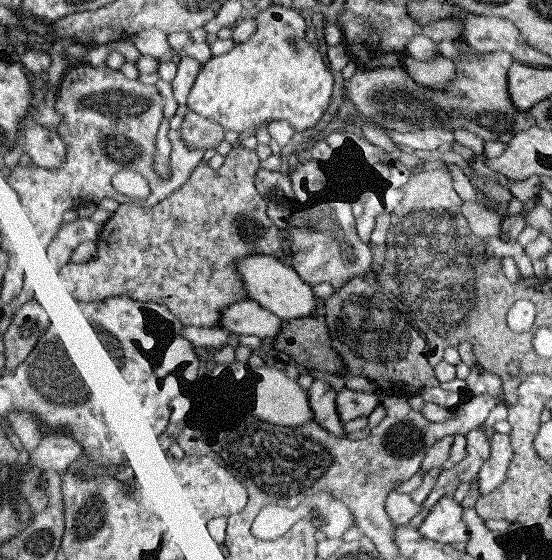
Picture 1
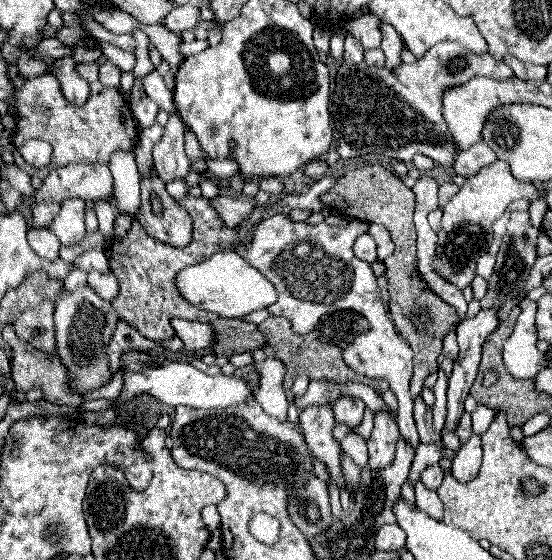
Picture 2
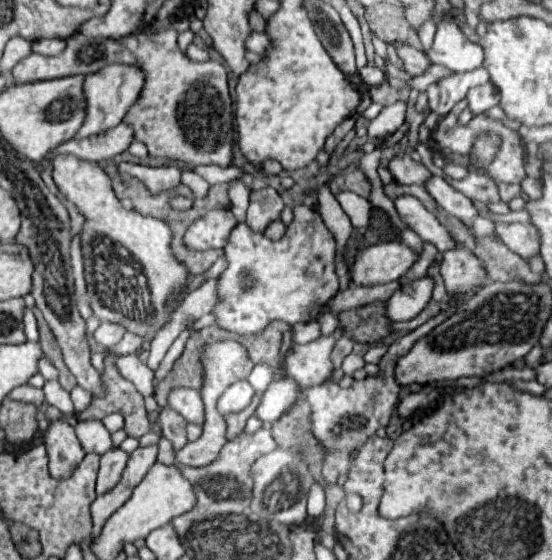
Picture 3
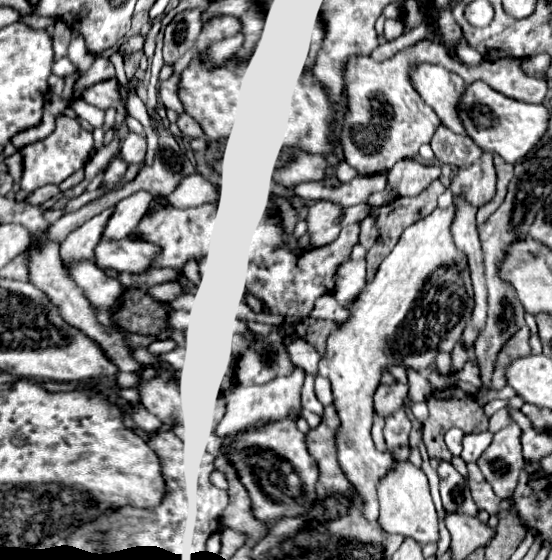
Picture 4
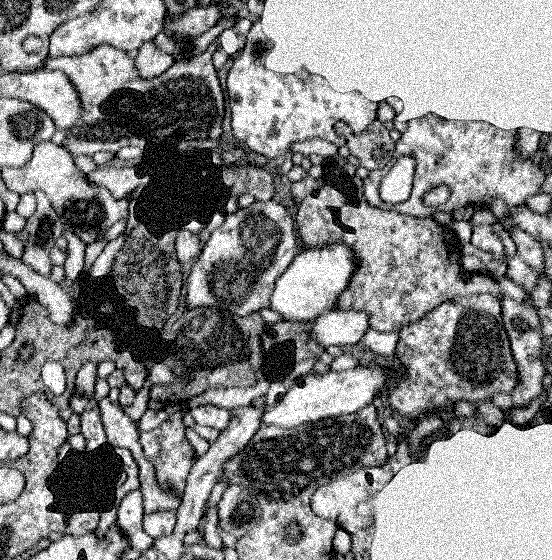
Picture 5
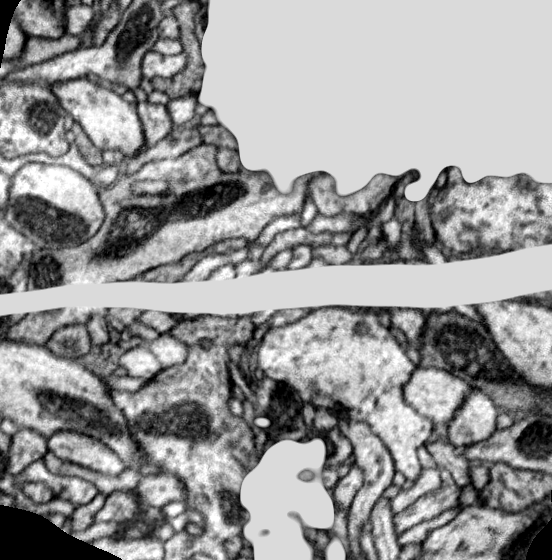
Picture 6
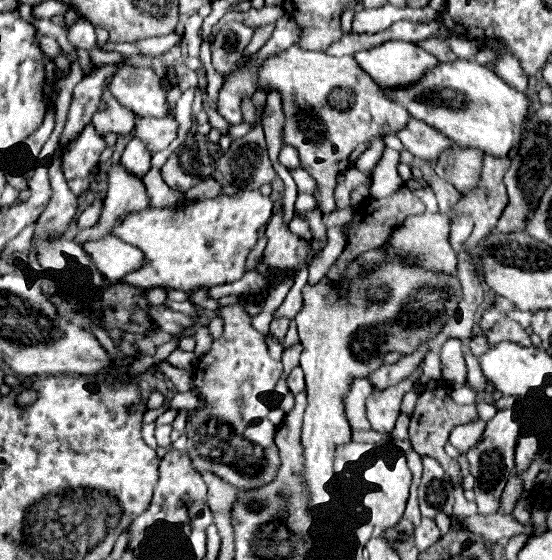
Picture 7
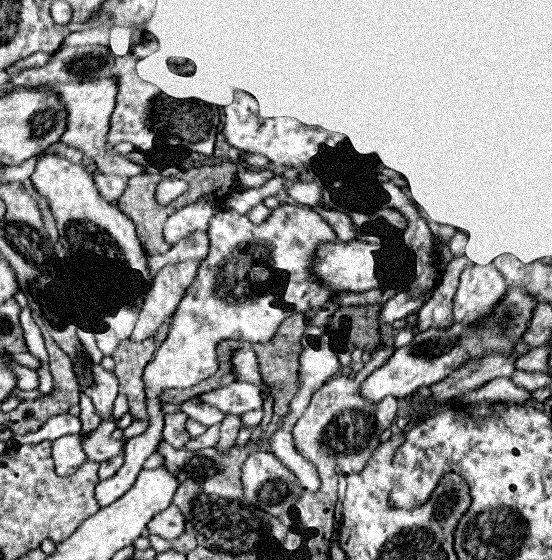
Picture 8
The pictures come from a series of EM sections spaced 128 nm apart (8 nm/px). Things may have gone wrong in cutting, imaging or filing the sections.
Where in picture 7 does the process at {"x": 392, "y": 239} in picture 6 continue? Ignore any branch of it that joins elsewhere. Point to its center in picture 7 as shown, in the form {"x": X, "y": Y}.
{"x": 185, "y": 360}

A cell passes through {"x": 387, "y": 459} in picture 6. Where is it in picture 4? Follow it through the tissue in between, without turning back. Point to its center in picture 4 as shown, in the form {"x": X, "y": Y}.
{"x": 79, "y": 245}

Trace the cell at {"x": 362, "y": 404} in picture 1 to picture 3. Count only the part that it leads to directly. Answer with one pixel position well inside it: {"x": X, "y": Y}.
{"x": 188, "y": 402}

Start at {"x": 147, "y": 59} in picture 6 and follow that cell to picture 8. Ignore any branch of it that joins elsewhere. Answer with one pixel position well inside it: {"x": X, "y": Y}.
{"x": 100, "y": 448}

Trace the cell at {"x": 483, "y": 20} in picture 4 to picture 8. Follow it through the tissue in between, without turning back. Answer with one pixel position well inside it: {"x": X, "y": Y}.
{"x": 62, "y": 14}

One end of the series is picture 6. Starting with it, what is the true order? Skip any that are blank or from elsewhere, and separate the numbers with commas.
6, 7, 4, 3, 8, 2, 5, 1

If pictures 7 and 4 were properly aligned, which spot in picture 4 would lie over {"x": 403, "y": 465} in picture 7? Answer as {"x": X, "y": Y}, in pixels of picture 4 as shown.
{"x": 419, "y": 478}

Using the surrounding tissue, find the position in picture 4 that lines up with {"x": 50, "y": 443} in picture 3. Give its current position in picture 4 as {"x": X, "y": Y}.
{"x": 510, "y": 456}

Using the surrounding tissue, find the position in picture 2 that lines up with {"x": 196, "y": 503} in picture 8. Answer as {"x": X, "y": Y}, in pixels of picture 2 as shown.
{"x": 366, "y": 529}

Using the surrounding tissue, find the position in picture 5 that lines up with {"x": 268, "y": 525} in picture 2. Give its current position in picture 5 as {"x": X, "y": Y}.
{"x": 288, "y": 526}

